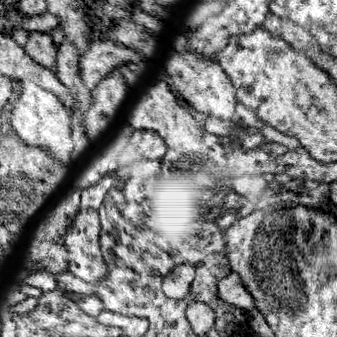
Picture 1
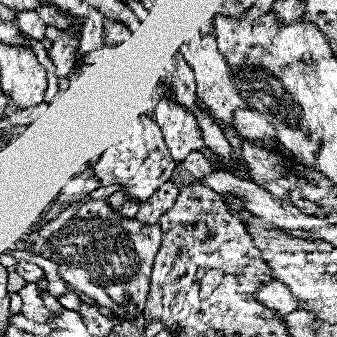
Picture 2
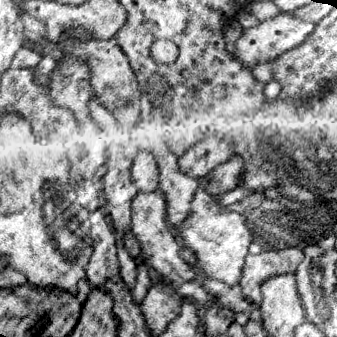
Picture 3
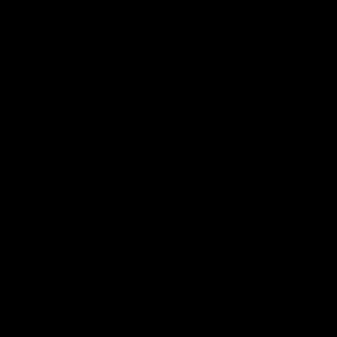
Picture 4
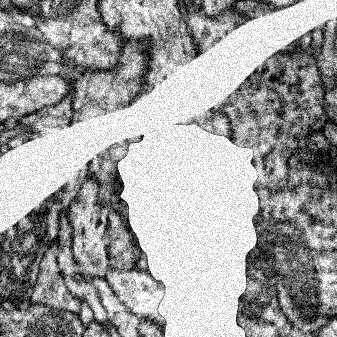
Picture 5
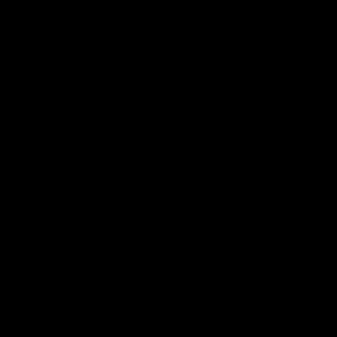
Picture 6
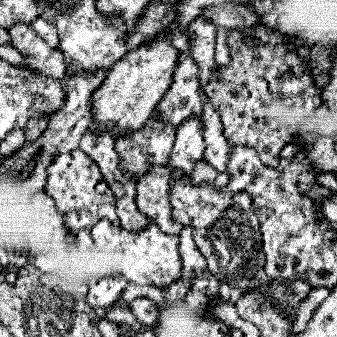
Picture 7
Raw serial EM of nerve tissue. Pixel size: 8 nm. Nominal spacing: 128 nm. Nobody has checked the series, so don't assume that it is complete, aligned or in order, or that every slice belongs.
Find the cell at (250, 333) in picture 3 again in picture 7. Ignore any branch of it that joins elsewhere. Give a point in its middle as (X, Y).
(4, 100)

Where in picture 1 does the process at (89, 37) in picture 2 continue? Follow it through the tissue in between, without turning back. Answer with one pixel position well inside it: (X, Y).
(108, 98)

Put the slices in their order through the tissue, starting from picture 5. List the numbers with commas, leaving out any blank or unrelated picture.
5, 7, 1, 2, 3

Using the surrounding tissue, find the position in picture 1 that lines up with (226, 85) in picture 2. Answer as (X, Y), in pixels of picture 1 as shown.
(201, 63)

